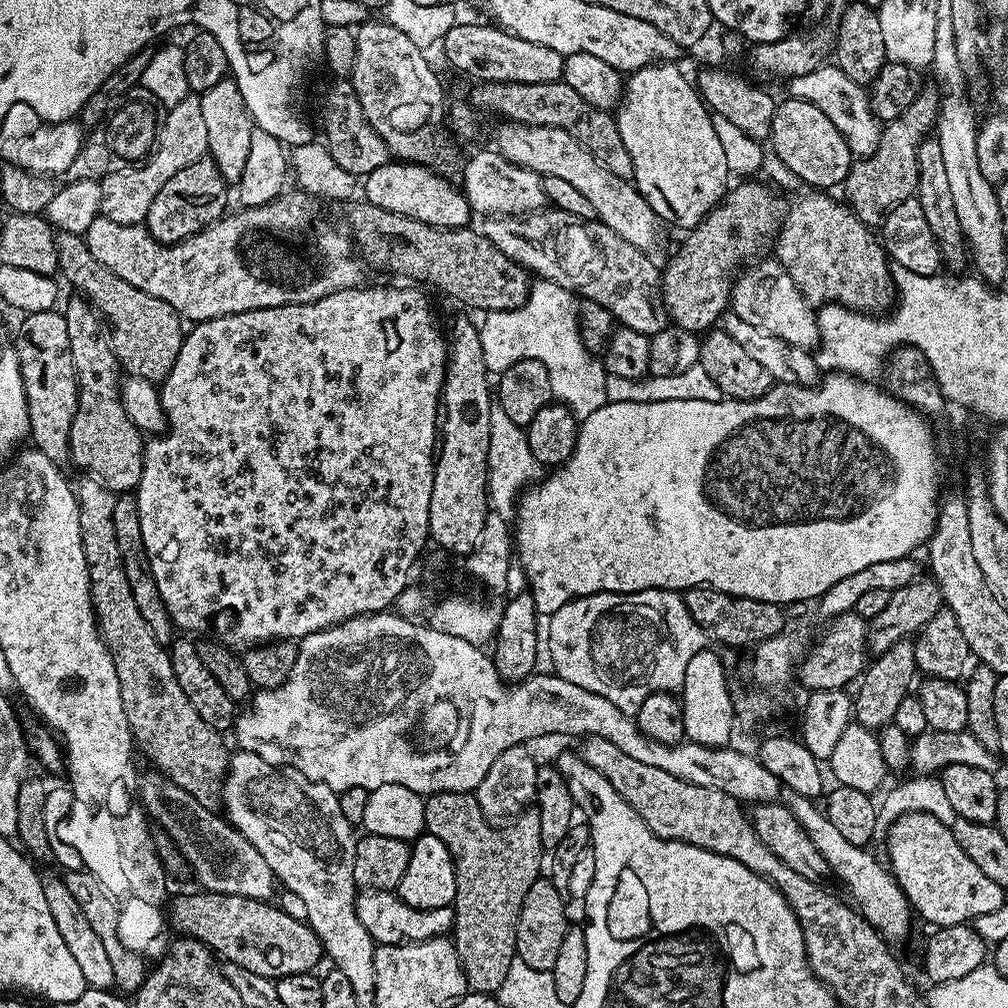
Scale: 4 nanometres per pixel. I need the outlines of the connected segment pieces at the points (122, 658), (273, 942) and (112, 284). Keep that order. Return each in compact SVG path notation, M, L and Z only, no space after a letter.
M88 474L84 481L75 485L78 504L78 517L81 523L82 547L89 564L89 582L92 587L93 610L100 627L108 652L113 656L114 667L118 672L118 681L122 692L122 702L126 718L132 730L135 743L153 760L155 767L164 776L188 791L194 798L208 802L211 796L219 797L222 792L222 777L227 773L230 759L230 748L224 745L225 737L202 722L202 714L190 706L190 698L178 686L178 678L174 678L174 666L169 649L156 637L152 627L142 618L138 610L138 602L134 602L134 594L130 590L130 582L126 578L126 570L122 562L122 554L118 550L118 538L114 538L114 506L117 493L111 492L102 481Z
M196 890L193 896L174 896L170 900L171 927L173 924L180 931L177 933L202 941L233 967L277 980L288 975L311 973L320 958L323 959L323 944L312 928L305 921L290 918L273 903L203 890Z
M56 232L56 245L58 246L59 271L77 288L77 293L87 300L97 313L106 321L107 331L110 333L110 343L116 359L121 361L128 376L137 376L143 380L162 382L170 374L178 352L182 350L182 342L186 335L186 324L180 315L170 306L170 302L162 302L162 298L154 298L154 294L146 294L146 290L138 290L138 286L130 286L123 278L118 278L106 266L102 266L90 254L88 244L83 235L75 232Z

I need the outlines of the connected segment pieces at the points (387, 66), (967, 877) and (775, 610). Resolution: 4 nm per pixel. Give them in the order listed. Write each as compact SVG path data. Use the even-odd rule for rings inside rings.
M369 18L365 20L363 24L355 29L355 34L356 45L358 46L358 58L354 62L354 70L352 71L350 79L354 86L354 90L358 94L358 102L362 102L362 112L366 114L370 126L380 135L382 140L386 142L389 153L391 153L397 161L407 162L409 164L425 164L428 168L435 168L437 172L447 173L449 171L448 167L456 160L456 148L448 141L448 136L444 133L444 116L446 120L446 108L444 112L444 88L440 85L440 80L436 77L435 70L428 65L428 60L424 57L427 56L425 49L416 46L406 34L398 30L397 26L388 23L384 18L379 18L379 20Z
M906 813L893 822L886 832L888 837L888 860L890 871L896 878L896 883L906 894L909 904L912 905L915 915L920 916L926 923L936 928L945 928L955 924L975 922L982 914L990 914L998 910L1006 902L1006 892L998 886L998 882L990 882L970 858L966 858L966 850L958 846L951 827L943 825L938 818L930 813Z
M700 585L687 589L683 593L687 609L705 633L728 646L749 646L765 641L766 638L776 637L785 631L785 609L776 603L764 603L761 600L742 598L741 596L728 595L717 588Z

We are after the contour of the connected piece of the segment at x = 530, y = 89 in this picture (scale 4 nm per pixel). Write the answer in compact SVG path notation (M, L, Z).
M555 80L554 82L506 82L494 84L484 82L473 94L472 100L480 108L488 112L497 112L504 116L505 121L514 124L533 124L534 126L554 126L566 130L566 134L574 137L583 148L590 150L610 174L623 180L632 180L634 162L630 162L630 150L622 142L622 134L618 134L616 117L611 111L590 106L578 90L568 84Z

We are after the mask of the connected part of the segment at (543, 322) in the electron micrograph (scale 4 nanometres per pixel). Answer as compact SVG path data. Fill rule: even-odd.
M549 280L531 283L527 301L510 311L492 311L479 325L482 354L489 373L505 372L515 362L534 358L546 366L553 397L567 405L578 420L594 414L608 403L603 361L595 358L580 334L579 305L569 289Z

